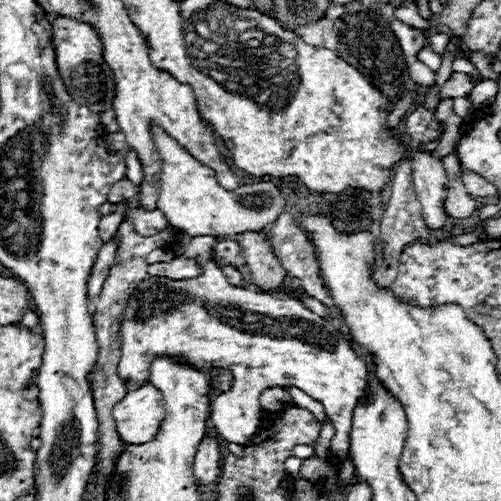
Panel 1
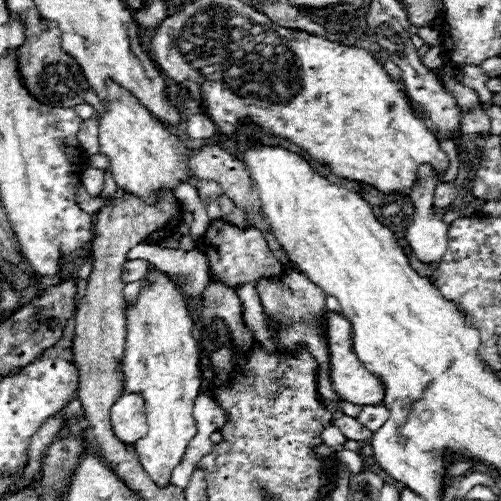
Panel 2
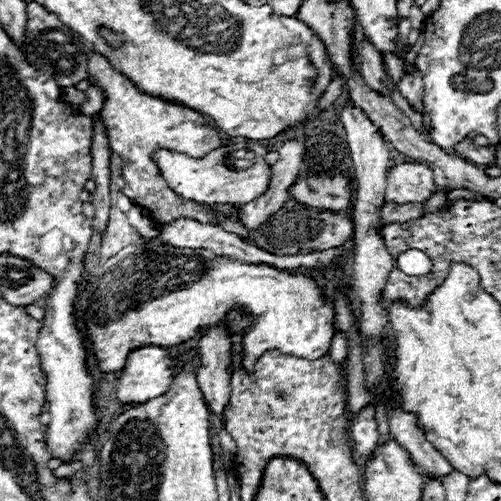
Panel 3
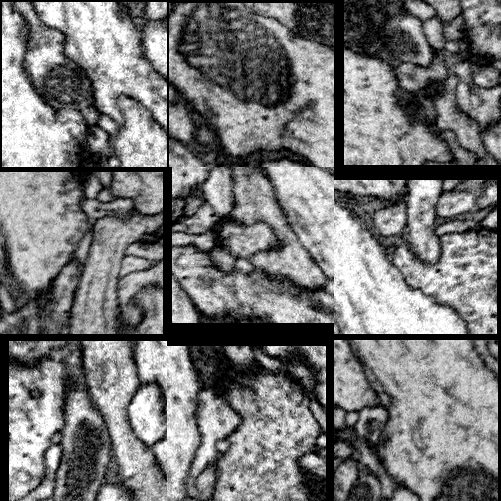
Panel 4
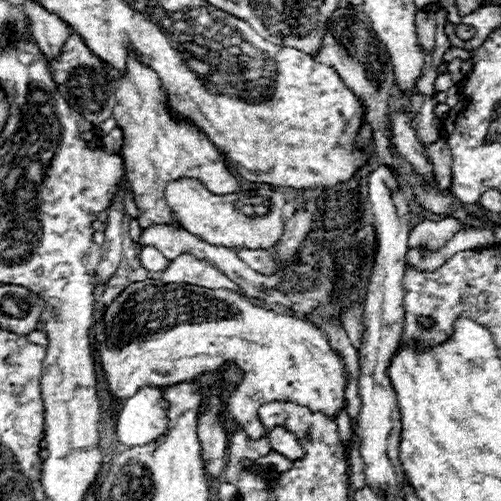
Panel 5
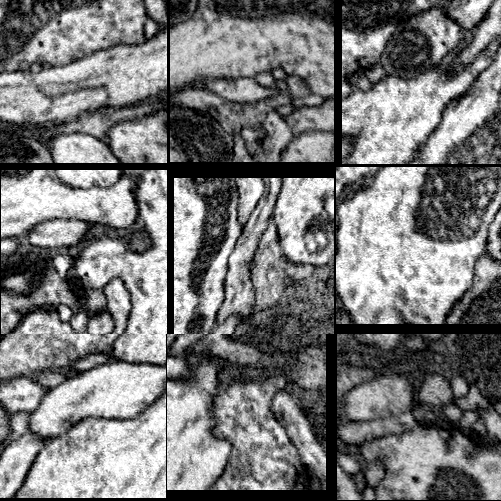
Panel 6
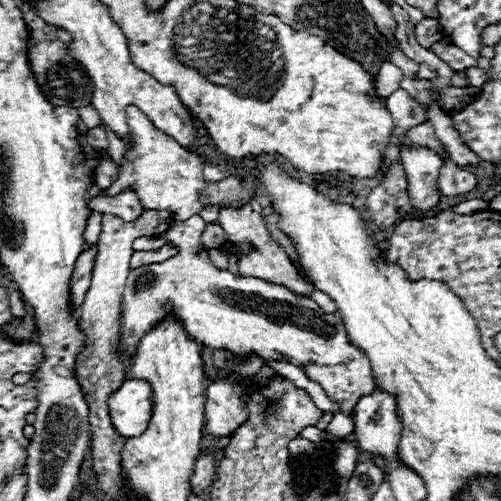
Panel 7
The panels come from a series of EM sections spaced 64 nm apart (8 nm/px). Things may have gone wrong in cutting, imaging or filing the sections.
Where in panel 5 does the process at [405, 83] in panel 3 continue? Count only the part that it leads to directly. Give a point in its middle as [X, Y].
[442, 159]

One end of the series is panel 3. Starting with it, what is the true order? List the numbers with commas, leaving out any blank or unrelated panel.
3, 5, 6, 1, 7, 4, 2

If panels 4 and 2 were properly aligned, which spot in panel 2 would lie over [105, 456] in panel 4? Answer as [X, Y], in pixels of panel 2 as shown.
[86, 446]

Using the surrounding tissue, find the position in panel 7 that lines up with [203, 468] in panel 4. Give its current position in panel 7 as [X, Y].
[197, 471]

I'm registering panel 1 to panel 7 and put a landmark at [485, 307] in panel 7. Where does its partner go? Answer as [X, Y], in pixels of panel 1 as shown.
[499, 333]

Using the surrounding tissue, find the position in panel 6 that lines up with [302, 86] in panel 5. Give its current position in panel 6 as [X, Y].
[444, 258]

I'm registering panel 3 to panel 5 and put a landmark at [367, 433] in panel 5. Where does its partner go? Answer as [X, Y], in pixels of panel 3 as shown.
[363, 373]

